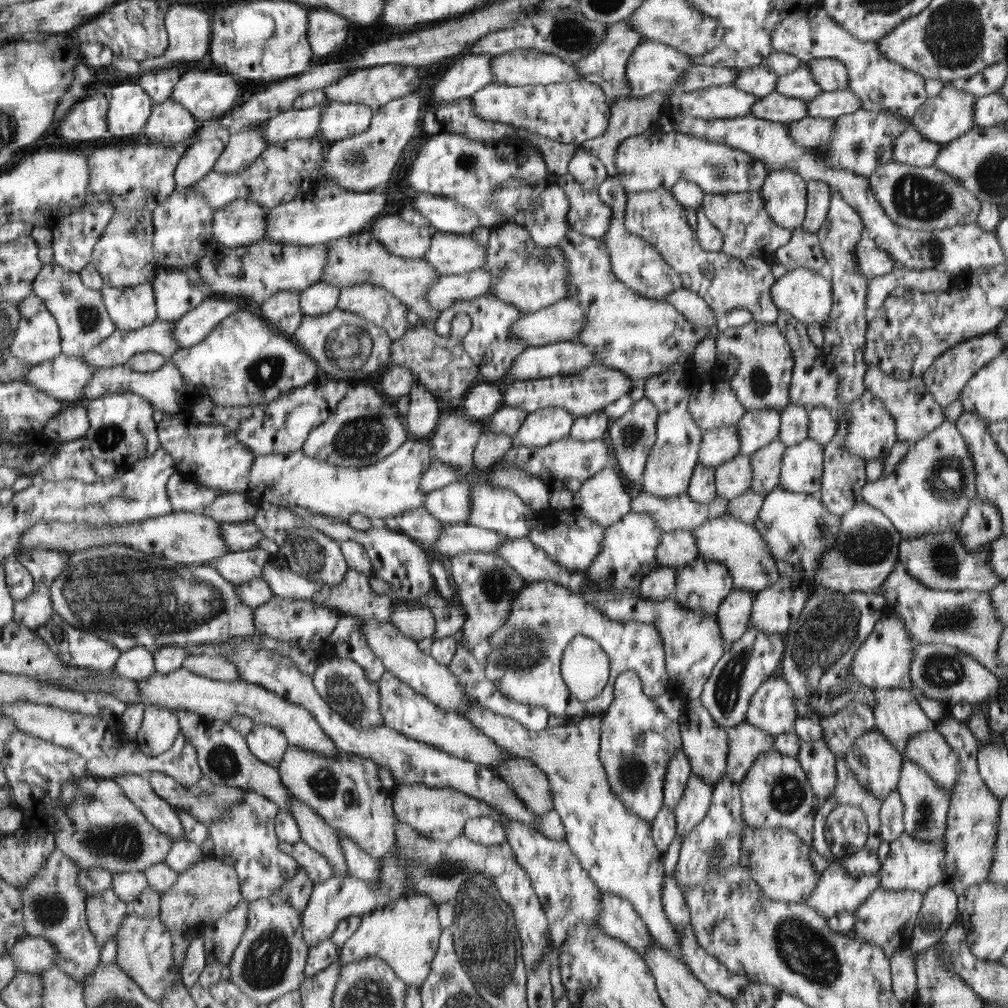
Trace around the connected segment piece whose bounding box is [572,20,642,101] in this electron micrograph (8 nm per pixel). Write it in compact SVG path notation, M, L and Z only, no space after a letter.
M627 20L612 23L606 27L606 33L599 44L590 53L580 57L578 62L572 64L576 65L584 81L603 87L604 94L607 96L619 97L628 101L631 99L630 93L632 92L626 80L627 60L641 42L642 34L638 30L632 30Z

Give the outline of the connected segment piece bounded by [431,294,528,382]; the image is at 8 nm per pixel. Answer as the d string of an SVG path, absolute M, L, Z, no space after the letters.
M486 294L486 296L456 302L455 305L442 311L431 325L438 334L448 336L451 331L451 321L456 314L460 313L466 314L471 321L470 330L460 338L460 345L468 353L475 366L479 367L481 379L493 382L506 376L510 365L514 363L514 359L520 353L524 353L528 347L524 346L522 340L508 334L510 325L517 322L524 314L520 313L517 307L502 303L497 298Z

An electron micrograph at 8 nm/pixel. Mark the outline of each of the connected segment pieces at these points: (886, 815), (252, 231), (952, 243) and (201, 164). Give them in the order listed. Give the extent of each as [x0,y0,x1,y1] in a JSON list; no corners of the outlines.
[[879,791,905,842],[211,199,268,247],[934,222,1007,277],[175,140,226,190]]

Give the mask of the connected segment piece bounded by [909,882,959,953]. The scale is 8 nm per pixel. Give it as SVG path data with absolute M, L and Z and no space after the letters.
M942 882L930 887L923 894L909 948L917 953L938 944L958 914L957 894L951 888Z

